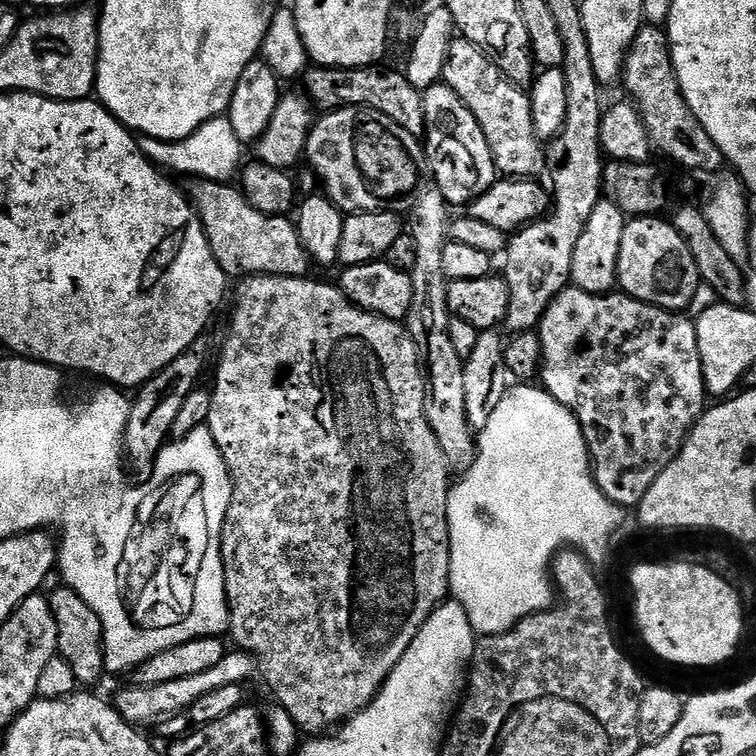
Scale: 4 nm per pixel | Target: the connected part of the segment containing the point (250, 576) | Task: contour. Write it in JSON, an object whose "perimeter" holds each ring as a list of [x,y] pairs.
{"perimeter":[[[257,274],[241,283],[244,285],[236,296],[232,325],[224,340],[224,353],[216,368],[216,384],[211,385],[210,418],[206,427],[220,447],[232,476],[230,510],[220,528],[220,556],[224,559],[224,592],[228,595],[226,611],[228,624],[232,627],[232,640],[236,643],[233,645],[256,657],[259,675],[264,675],[269,690],[276,695],[275,703],[287,710],[297,729],[304,731],[305,728],[308,734],[324,734],[361,712],[380,693],[386,678],[394,666],[398,666],[410,642],[414,642],[418,630],[449,595],[450,469],[426,418],[426,372],[417,341],[408,335],[403,323],[375,316],[373,312],[363,312],[344,297],[335,283],[319,284],[312,279]]]}

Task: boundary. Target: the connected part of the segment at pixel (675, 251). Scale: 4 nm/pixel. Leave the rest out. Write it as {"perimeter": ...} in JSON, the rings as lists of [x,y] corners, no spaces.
{"perimeter":[[[659,215],[638,216],[629,219],[622,230],[622,250],[618,250],[618,288],[625,296],[640,300],[644,304],[653,304],[669,310],[684,310],[689,307],[702,283],[700,271],[694,262],[694,254],[690,254],[690,246],[678,234],[678,230],[667,219],[659,220]]]}

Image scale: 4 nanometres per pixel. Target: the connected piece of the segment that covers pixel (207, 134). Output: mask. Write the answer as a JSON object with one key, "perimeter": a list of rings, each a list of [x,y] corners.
{"perimeter":[[[217,118],[206,122],[194,134],[190,134],[184,140],[155,140],[149,136],[139,141],[140,149],[153,164],[161,169],[181,172],[187,178],[197,180],[231,181],[232,175],[239,173],[242,168],[240,160],[240,148],[242,141],[238,134],[234,134],[234,126],[230,126],[227,118]]]}

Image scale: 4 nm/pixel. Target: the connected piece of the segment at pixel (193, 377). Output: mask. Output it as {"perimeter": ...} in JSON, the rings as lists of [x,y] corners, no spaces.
{"perimeter":[[[207,339],[195,340],[174,362],[170,362],[158,374],[151,376],[145,384],[141,384],[131,401],[130,418],[126,418],[124,431],[124,451],[127,463],[136,472],[147,474],[156,465],[158,454],[165,448],[166,441],[171,437],[174,418],[182,407],[182,402],[201,383],[200,375],[208,364]]]}

